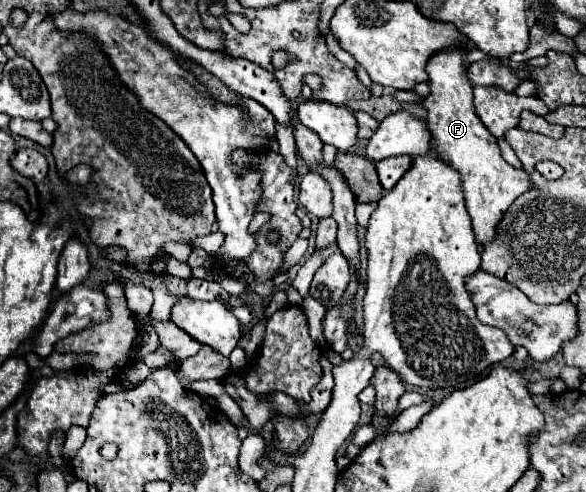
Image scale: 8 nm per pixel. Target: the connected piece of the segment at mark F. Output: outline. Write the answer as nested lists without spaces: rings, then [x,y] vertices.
[[[447,50],[435,54],[427,64],[427,72],[431,94],[425,98],[423,106],[427,110],[427,126],[433,134],[433,140],[437,142],[435,154],[439,160],[461,174],[461,188],[467,212],[473,222],[475,238],[479,244],[485,244],[495,238],[497,224],[501,222],[513,200],[529,190],[529,178],[525,170],[515,170],[503,160],[497,140],[493,138],[493,134],[489,134],[483,122],[479,122],[471,104],[473,90],[465,70],[465,52]]]

